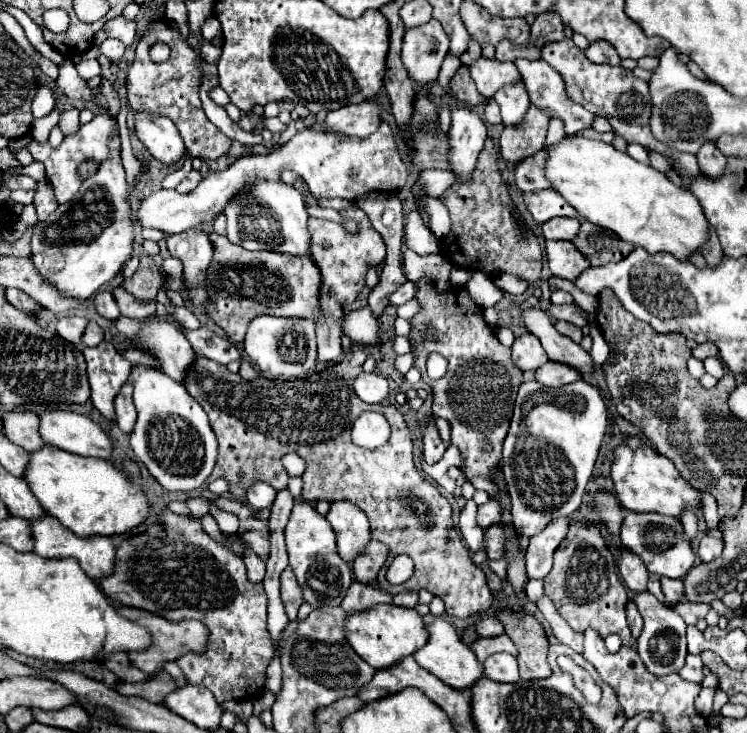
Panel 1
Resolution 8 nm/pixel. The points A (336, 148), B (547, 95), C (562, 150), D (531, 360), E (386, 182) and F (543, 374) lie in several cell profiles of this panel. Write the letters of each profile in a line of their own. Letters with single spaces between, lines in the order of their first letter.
A E
B
C
D
F

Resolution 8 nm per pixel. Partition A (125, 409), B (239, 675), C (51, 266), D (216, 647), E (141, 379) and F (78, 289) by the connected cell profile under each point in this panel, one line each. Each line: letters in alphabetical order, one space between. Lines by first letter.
A
B D
C F
E

